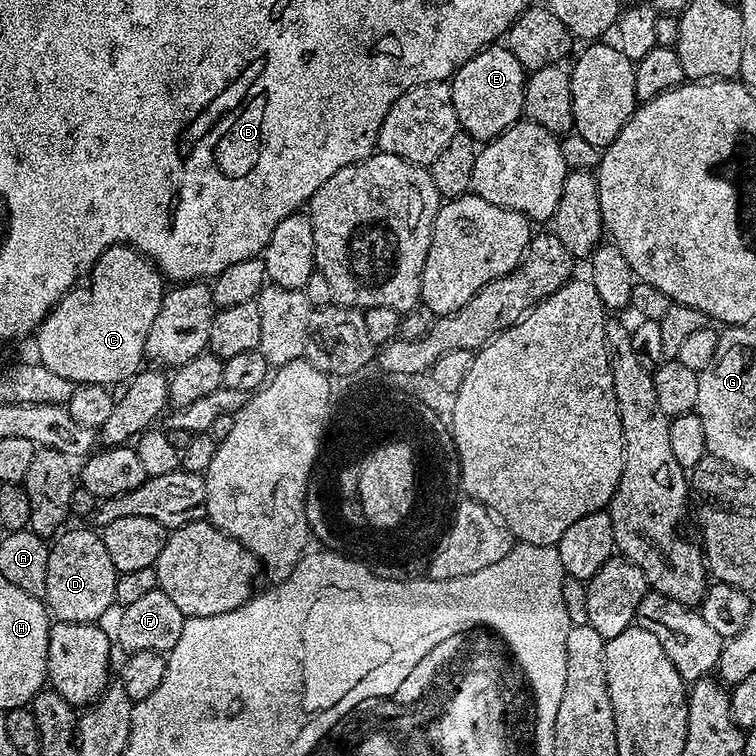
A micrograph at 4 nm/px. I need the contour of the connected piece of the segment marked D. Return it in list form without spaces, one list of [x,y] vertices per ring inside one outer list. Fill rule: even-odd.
[[[70,528],[61,531],[51,541],[46,566],[46,590],[42,599],[56,620],[94,624],[103,621],[108,607],[116,604],[118,573],[114,562],[110,562],[110,554],[99,531]]]

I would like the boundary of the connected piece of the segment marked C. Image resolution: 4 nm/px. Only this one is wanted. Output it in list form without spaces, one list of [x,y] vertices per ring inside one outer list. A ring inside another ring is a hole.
[[[115,244],[100,255],[86,277],[88,285],[72,288],[48,312],[48,316],[34,333],[36,352],[39,363],[52,370],[71,384],[112,384],[123,385],[141,371],[145,363],[144,347],[146,334],[150,334],[150,326],[154,326],[154,318],[158,318],[158,306],[162,306],[162,298],[166,291],[166,280],[159,268],[137,248],[128,244]]]

